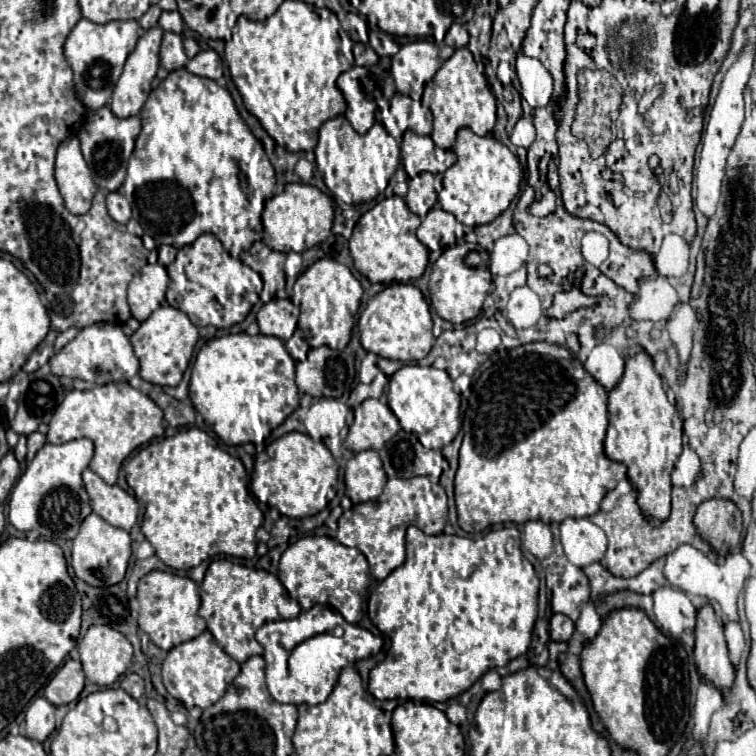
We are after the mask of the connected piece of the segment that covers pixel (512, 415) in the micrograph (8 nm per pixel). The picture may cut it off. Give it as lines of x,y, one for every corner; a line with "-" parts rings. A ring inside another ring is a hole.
530,342
512,350
496,352
490,368
472,384
464,412
464,440
456,472
456,508
464,532
480,534
492,524
526,520
562,522
564,518
586,518
598,512
602,498
612,492
628,468
610,460
604,452
608,428
608,392
564,346

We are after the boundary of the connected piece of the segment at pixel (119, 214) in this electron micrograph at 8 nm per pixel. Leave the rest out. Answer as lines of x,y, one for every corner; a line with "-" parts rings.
108,192
106,194
106,208
108,208
108,214
118,224
126,224
130,220
130,204
120,192

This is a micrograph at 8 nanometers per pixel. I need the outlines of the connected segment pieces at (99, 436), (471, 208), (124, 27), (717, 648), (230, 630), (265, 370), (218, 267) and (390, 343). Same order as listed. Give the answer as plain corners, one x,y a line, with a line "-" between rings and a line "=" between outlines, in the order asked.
112,382
104,386
94,386
90,390
70,390
64,402
58,406
50,420
50,430
46,434
50,444
64,444
74,438
90,438
94,442
94,458
90,462
90,470
96,472
106,484
114,484
120,472
120,466
126,456
130,456
138,446
148,444
154,438
164,436
164,418
158,404
154,404
142,390
132,388
128,382
=
462,128
458,132
454,152
458,160
444,172
444,188
438,194
440,206
454,214
456,220
464,226
480,226
492,222
520,192
524,172
518,158
494,136
476,136
470,128
=
80,18
80,22
72,28
72,32
64,42
64,56
74,72
74,88
78,100
88,110
98,110
106,106
106,102
114,92
114,84
122,74
126,56
136,48
138,38
140,38
140,26
136,20
126,20
126,22
114,20
108,24
94,24
88,22
86,18
=
706,604
698,610
694,658
696,658
698,672
706,680
710,680
716,688
726,690
732,686
734,664
728,654
722,622
716,616
712,604
=
216,560
206,570
204,582
200,584
200,616
206,620
208,630
220,648
234,660
244,664
250,656
262,654
262,646
256,642
254,634
264,622
288,620
300,614
300,604
282,588
282,582
266,572
254,570
230,560
=
246,332
228,334
214,340
208,340
192,366
192,380
190,380
190,398
194,402
196,412
202,414
208,426
220,436
220,440
228,446
238,446
252,442
258,450
262,450
262,442
270,438
270,432
278,428
300,404
300,394
294,382
294,360
284,348
284,342
276,336
256,334
250,336
=
202,234
196,242
178,250
176,260
166,268
170,276
166,300
182,310
194,326
214,326
220,330
240,324
260,300
262,278
244,262
232,258
214,234
=
390,284
378,292
358,318
360,342
368,352
400,362
418,362
434,346
432,316
422,292
412,284

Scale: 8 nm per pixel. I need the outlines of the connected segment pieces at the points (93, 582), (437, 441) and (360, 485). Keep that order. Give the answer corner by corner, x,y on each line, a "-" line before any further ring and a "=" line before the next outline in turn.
90,514
82,526
78,536
74,538
72,544
72,568
74,574
84,580
86,584
94,588
108,588
124,580
124,574
128,570
128,560
130,560
130,534
126,530
114,528
108,522
104,522
98,514
=
406,364
388,384
388,406
406,432
418,436
424,448
440,450
448,446
460,430
460,394
454,390
450,376
434,366
=
364,450
354,454
346,464
346,494
354,504
376,500
386,484
386,472
378,452

